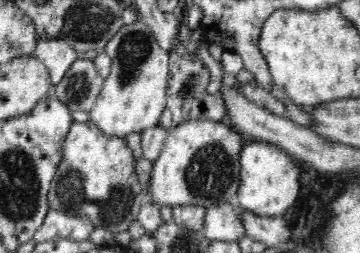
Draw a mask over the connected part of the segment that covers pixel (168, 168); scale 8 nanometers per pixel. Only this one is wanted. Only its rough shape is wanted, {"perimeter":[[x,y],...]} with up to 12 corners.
{"perimeter":[[188,120],[151,166],[148,202],[238,196],[241,133]]}

